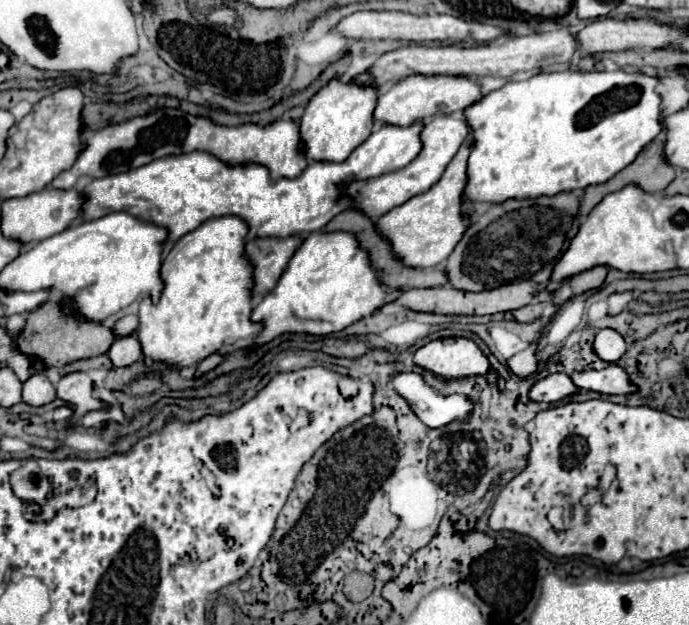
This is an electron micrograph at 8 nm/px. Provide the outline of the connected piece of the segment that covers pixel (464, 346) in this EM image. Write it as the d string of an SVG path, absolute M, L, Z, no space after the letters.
M439 338L415 352L415 364L441 378L467 378L489 374L491 366L479 346L469 338Z

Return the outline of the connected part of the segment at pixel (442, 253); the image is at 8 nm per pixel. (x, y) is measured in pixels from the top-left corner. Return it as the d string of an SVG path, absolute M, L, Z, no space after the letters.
M469 136L455 158L449 162L443 178L425 194L413 196L399 208L393 208L385 216L377 220L379 232L387 236L393 244L395 256L403 260L407 266L417 266L417 268L433 268L439 266L447 260L447 256L453 252L455 244L463 238L463 232L471 226L469 216L461 212L461 204L465 202L463 192L467 186L467 158L473 148L473 138Z

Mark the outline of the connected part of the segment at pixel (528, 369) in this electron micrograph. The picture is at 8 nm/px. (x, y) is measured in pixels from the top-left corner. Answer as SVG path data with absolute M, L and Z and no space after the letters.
M507 360L507 366L519 378L527 378L537 370L537 360Z

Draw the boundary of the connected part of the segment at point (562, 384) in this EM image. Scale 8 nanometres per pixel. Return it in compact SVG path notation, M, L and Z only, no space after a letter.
M549 374L531 386L529 400L553 404L575 392L577 392L577 388L567 374Z

